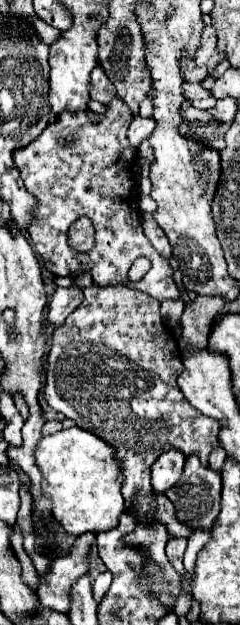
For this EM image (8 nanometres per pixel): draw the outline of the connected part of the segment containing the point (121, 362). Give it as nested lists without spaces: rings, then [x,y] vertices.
[[[92,284],[90,288],[84,290],[82,304],[68,316],[66,324],[62,328],[56,328],[52,334],[48,362],[46,362],[46,386],[44,386],[44,398],[56,412],[62,412],[66,418],[72,418],[78,428],[96,434],[108,446],[114,448],[116,460],[124,474],[122,496],[128,502],[130,510],[134,506],[134,496],[138,502],[138,512],[132,510],[132,514],[138,518],[140,524],[132,534],[126,536],[126,540],[134,542],[136,546],[148,552],[150,564],[146,566],[146,572],[150,576],[150,586],[154,588],[154,594],[168,608],[174,606],[174,600],[180,594],[180,580],[178,572],[172,568],[164,552],[166,542],[170,538],[164,524],[160,522],[156,522],[154,526],[146,524],[146,514],[154,508],[150,464],[154,464],[154,460],[170,448],[178,448],[186,456],[198,454],[202,464],[206,464],[212,448],[218,442],[218,432],[220,432],[218,420],[202,416],[200,412],[190,408],[188,400],[182,396],[176,384],[178,372],[182,372],[182,362],[178,358],[178,342],[172,330],[166,328],[160,320],[160,302],[124,284],[114,284],[114,286]]]

